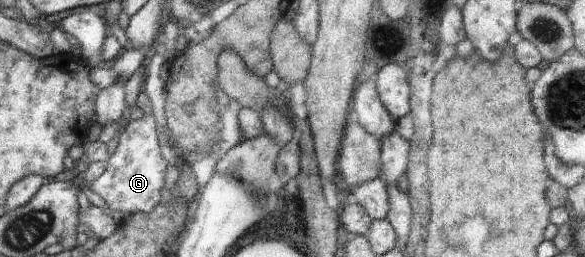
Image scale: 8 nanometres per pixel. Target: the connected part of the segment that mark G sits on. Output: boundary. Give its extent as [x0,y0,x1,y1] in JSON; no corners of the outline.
[92,111,168,214]

